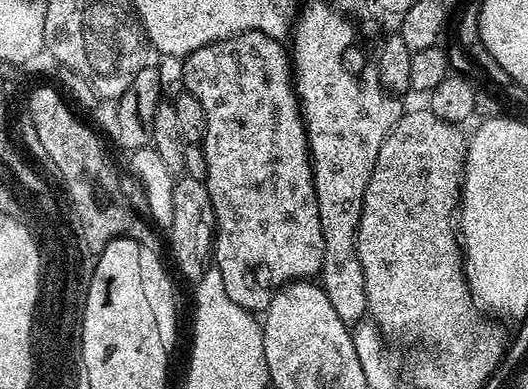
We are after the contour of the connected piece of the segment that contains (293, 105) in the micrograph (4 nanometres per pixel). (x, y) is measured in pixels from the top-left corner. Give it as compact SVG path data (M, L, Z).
M249 31L201 47L190 53L188 57L182 58L181 65L183 65L182 88L186 92L192 93L201 102L201 107L205 107L207 126L201 146L205 155L205 163L208 164L205 182L215 212L214 268L221 271L221 283L225 283L225 295L229 295L229 299L233 299L233 303L237 303L242 309L266 311L269 303L275 297L275 292L282 289L283 286L300 279L318 278L323 272L323 256L325 255L325 239L321 235L321 215L317 207L317 195L311 170L311 149L307 145L307 126L303 124L299 97L295 94L293 62L289 56L288 46L264 33Z

